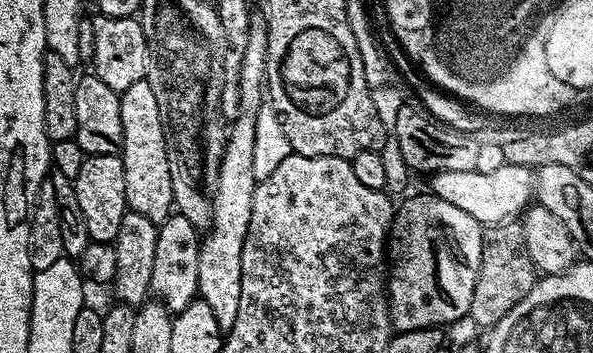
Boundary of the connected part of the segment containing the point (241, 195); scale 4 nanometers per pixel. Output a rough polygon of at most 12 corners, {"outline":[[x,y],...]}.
{"outline":[[267,25],[245,32],[239,107],[199,244],[198,298],[237,325]]}

